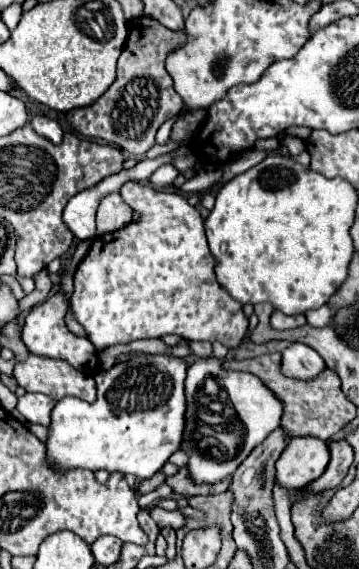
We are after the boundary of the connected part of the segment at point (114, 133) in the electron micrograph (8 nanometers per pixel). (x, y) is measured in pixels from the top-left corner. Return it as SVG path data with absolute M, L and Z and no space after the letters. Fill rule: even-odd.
M140 16L128 22L128 40L118 60L118 76L114 84L86 110L70 110L66 114L74 132L88 138L102 138L124 152L142 158L152 146L158 128L172 116L184 112L184 100L176 94L172 78L164 68L166 56L186 42L184 32L174 32L154 18Z

